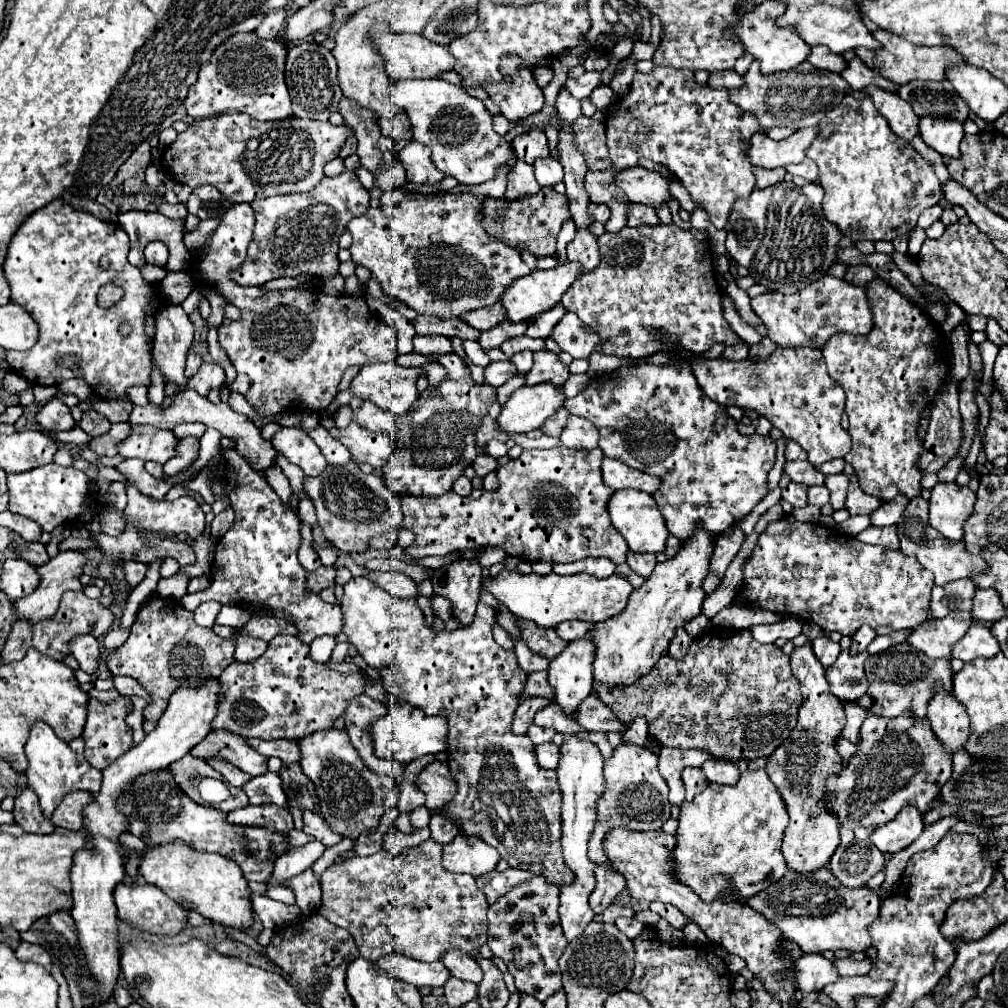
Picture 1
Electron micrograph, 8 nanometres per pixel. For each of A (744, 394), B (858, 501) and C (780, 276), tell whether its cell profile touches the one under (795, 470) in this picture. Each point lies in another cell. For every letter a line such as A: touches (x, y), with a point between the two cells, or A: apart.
A: touches (811, 463)
B: apart
C: apart

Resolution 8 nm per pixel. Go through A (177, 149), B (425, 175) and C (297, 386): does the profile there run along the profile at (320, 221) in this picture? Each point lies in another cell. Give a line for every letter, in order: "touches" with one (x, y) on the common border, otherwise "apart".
A: touches (289, 193)
B: apart
C: touches (246, 255)

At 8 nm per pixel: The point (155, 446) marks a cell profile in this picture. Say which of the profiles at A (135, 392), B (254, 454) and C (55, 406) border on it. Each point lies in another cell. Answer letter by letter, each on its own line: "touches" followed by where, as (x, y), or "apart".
A: apart
B: touches (153, 425)
C: apart

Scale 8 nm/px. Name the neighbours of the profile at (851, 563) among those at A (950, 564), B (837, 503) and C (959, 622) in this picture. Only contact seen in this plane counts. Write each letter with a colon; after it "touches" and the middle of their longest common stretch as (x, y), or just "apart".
A: touches (919, 563)
B: apart
C: touches (918, 625)

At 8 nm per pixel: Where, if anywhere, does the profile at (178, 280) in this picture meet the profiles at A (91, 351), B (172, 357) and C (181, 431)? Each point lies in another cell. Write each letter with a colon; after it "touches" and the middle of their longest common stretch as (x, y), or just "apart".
A: touches (161, 295)
B: touches (172, 304)
C: apart

